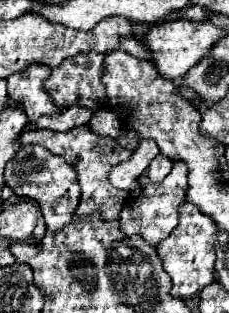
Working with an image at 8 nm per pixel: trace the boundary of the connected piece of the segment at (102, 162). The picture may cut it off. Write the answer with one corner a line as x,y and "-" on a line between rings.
79,125
73,127
71,131
65,133
55,133
55,131
47,131
47,129
37,129
37,131
25,131
19,137
21,145
45,145
51,153
63,157
69,165
75,167
77,177
79,177
79,185
81,185
81,203
77,207
77,215
97,215
101,213
107,221
115,219
119,215
119,211
123,209
129,193
123,189
115,189
107,175
111,171
113,165
125,161
131,157
131,151
127,151
125,147
121,147
115,139
107,139
107,137
99,137
95,135
89,125

